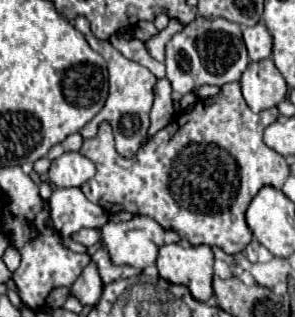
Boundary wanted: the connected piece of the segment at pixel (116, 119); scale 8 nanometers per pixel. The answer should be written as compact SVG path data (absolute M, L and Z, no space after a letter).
M77 17L75 19L75 29L85 35L85 39L89 41L89 45L97 53L103 55L103 59L107 61L107 67L109 67L109 95L107 95L107 101L105 101L103 109L79 133L85 139L95 137L99 123L101 121L109 121L111 127L113 127L117 153L121 157L133 157L139 151L139 147L141 147L141 143L143 143L143 139L145 139L145 135L149 131L149 109L153 105L153 87L155 87L155 81L157 79L155 79L155 75L147 67L143 67L143 65L139 65L135 61L125 59L109 41L99 41L91 33L89 21L85 17Z

